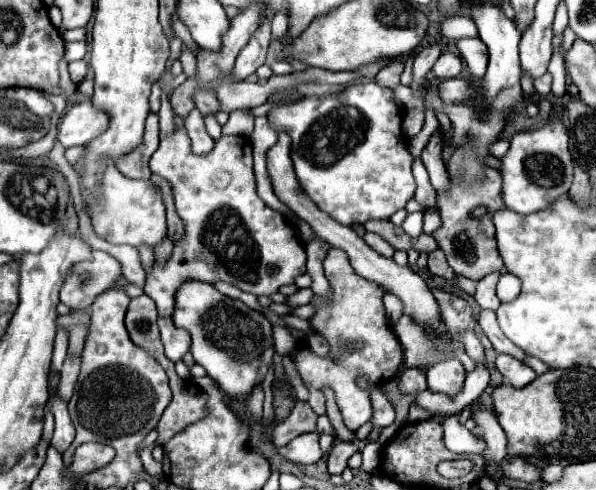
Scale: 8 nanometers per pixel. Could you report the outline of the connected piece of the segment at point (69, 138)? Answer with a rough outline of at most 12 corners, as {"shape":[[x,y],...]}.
{"shape":[[90,102],[66,110],[58,126],[64,148],[86,146],[108,128]]}

